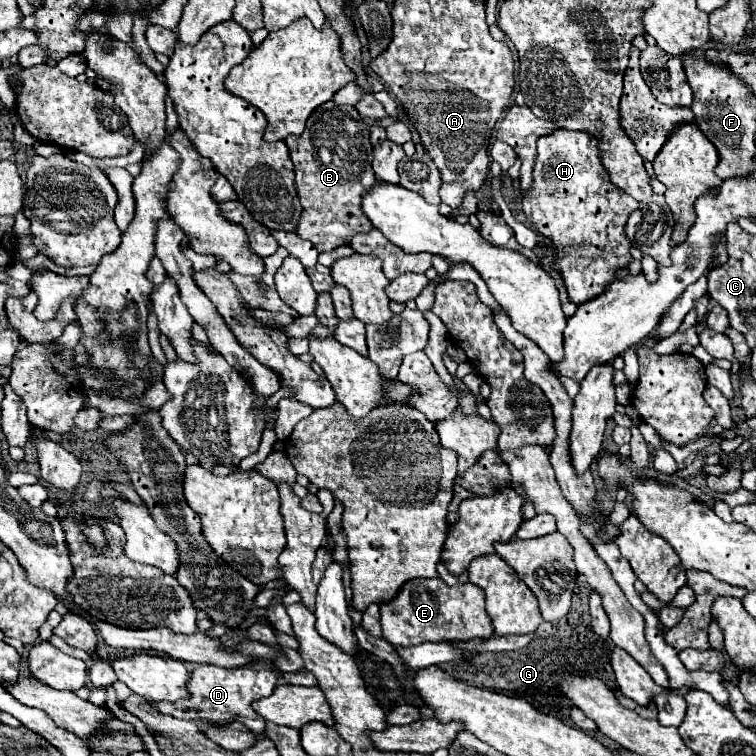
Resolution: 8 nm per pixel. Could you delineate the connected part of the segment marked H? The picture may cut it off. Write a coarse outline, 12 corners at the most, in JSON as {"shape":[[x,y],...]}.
{"shape":[[539,137],[527,225],[557,245],[569,299],[629,263],[639,207],[597,137]]}

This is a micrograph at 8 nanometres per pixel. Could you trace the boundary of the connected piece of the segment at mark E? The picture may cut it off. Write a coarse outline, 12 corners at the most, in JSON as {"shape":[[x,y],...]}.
{"shape":[[413,579],[381,603],[391,645],[489,637],[473,583]]}

